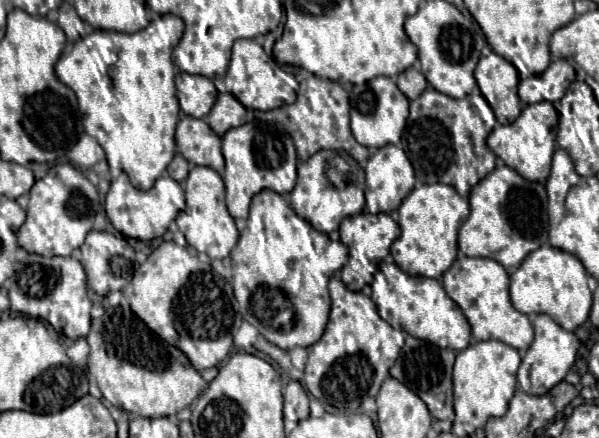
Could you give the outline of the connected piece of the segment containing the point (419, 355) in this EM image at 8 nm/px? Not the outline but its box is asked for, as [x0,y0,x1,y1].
[390,336,454,420]

